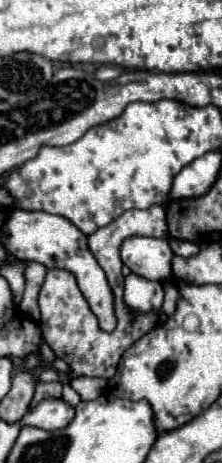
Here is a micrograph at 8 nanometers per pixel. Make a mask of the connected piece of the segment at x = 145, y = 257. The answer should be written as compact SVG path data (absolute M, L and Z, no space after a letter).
M129 236L121 244L121 260L131 268L133 274L147 280L165 282L171 278L171 258L173 252L167 240L161 238Z

